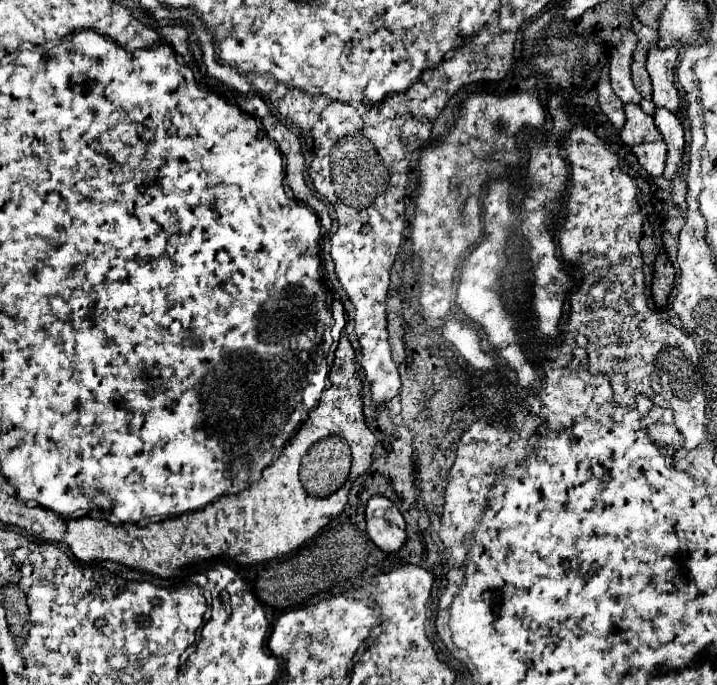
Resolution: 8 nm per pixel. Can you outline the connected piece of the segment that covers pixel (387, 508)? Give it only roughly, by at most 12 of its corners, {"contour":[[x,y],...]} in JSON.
{"contour":[[372,496],[366,524],[372,542],[396,552],[406,524],[392,500]]}

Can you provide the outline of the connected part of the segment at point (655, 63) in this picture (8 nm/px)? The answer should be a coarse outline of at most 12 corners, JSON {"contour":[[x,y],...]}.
{"contour":[[680,44],[648,54],[656,108],[676,112],[674,64]]}

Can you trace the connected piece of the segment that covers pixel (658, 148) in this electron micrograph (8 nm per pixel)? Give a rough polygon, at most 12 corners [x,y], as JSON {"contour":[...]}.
{"contour":[[650,142],[632,148],[650,176],[662,176],[666,144]]}

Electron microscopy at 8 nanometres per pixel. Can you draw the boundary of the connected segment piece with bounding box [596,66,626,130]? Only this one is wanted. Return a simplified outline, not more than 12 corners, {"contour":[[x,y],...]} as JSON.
{"contour":[[608,66],[598,80],[598,102],[602,112],[622,128],[624,104],[608,80]]}

